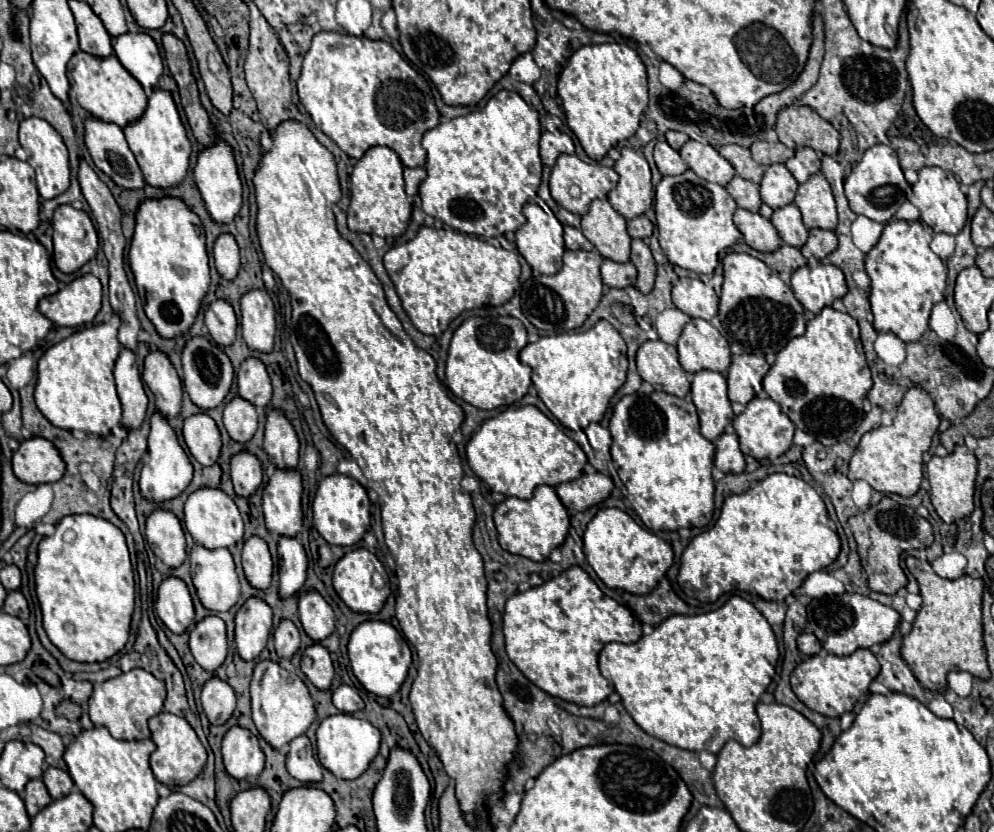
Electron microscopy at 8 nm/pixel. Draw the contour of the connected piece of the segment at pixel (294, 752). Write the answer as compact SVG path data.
M302 734L290 742L290 750L286 756L286 768L288 768L290 776L298 778L300 782L314 784L320 780L322 766L316 762L316 758L312 754L312 744L306 734Z

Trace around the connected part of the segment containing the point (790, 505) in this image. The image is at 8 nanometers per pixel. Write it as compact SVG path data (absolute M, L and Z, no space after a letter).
M770 474L748 492L724 500L722 514L714 528L698 534L682 554L678 584L686 596L700 602L716 602L724 592L742 590L762 596L764 600L786 600L806 580L808 574L828 568L840 554L840 538L828 524L828 512L816 490L802 478L788 474Z

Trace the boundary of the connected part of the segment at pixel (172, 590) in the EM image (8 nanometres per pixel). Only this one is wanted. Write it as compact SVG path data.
M168 576L160 584L156 612L160 620L176 634L182 634L194 622L194 604L182 578Z

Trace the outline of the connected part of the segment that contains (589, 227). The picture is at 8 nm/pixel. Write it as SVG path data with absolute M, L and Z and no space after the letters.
M594 200L588 214L582 216L582 234L596 250L612 262L630 262L630 242L626 220L610 206L608 200Z

